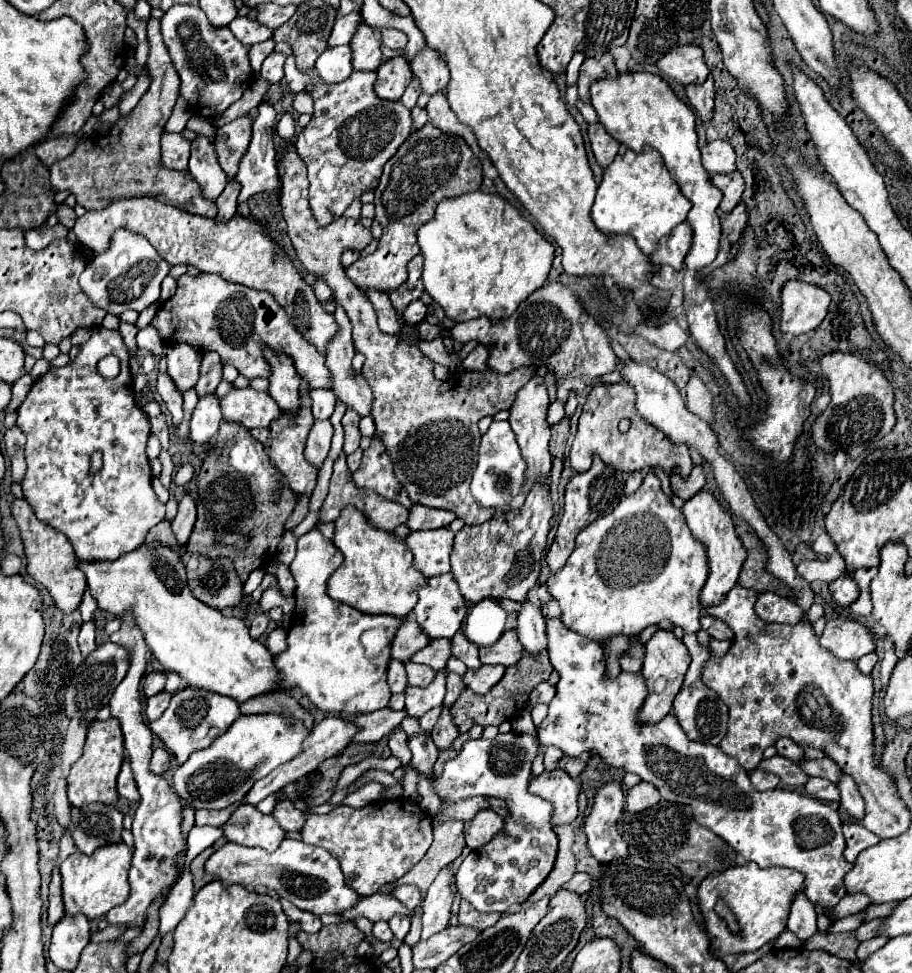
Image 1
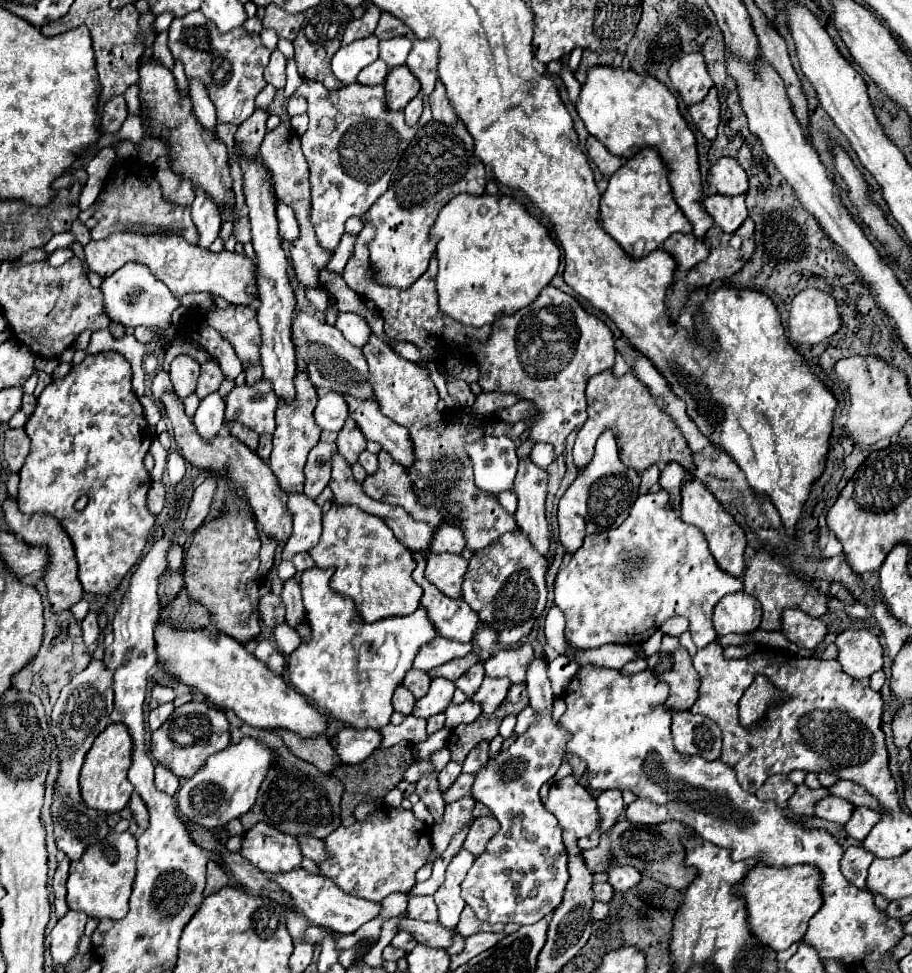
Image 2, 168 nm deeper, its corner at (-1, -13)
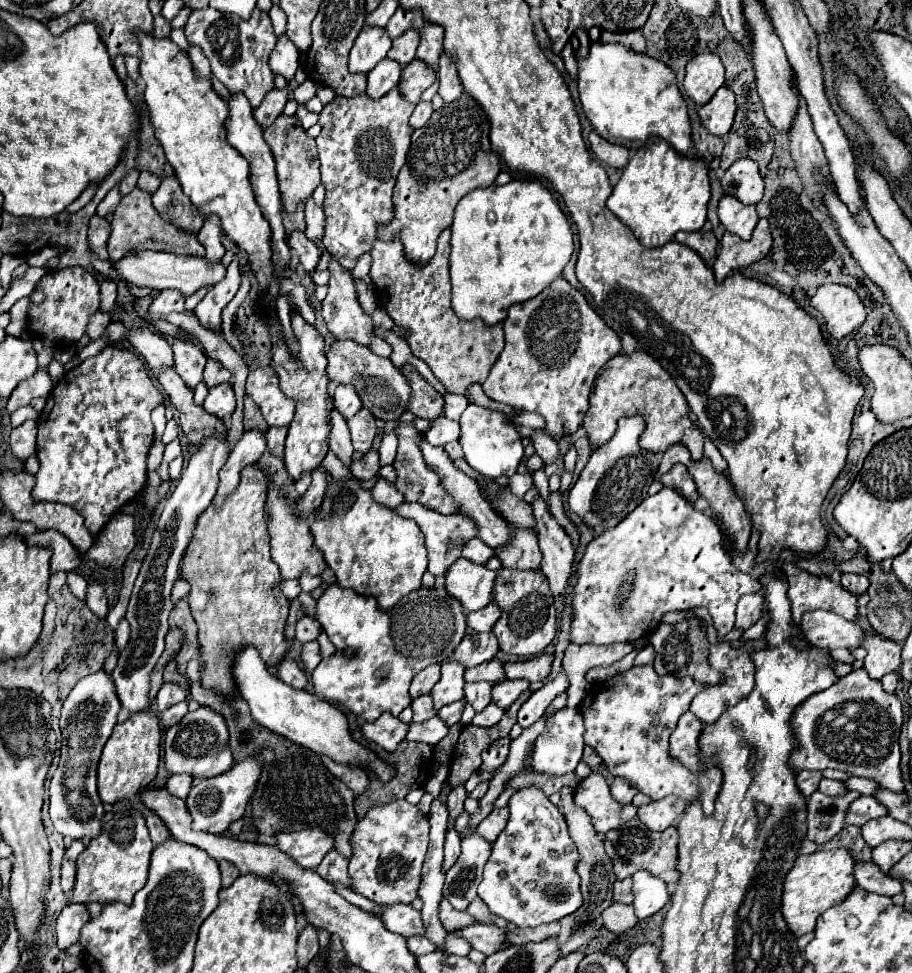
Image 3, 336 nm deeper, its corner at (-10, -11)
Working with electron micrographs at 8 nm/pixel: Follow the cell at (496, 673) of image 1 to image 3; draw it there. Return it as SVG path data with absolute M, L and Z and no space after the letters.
M507 679L507 681L503 681L503 683L497 683L497 685L493 687L493 703L499 705L501 709L509 709L509 705L511 705L513 701L517 701L517 697L519 697L525 689L529 689L529 687L531 687L531 683L529 683L529 681L523 681L523 679L517 679L517 681Z

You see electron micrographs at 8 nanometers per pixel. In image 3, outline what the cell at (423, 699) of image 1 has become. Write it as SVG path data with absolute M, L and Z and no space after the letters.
M459 661L441 663L441 679L431 689L435 709L441 709L449 703L463 699L463 685L465 685L463 673L465 673L465 667Z

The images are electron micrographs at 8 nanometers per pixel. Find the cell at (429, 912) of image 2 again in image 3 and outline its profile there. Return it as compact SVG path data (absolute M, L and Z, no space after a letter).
M447 899L441 901L441 907L439 907L439 917L441 917L441 923L447 931L457 931L457 929L465 929L477 921L473 921L473 917L469 917L467 911L457 911Z

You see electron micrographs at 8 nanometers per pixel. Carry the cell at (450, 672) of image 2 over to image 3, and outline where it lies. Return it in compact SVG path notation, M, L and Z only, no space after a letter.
M497 659L465 671L465 681L469 681L469 683L473 683L473 681L489 681L491 685L497 685L497 683L501 683L505 679L507 677L505 677L503 663L497 661Z

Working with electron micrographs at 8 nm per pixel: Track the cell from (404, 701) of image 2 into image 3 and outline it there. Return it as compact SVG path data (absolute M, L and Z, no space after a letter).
M421 695L421 697L417 697L417 699L411 703L411 707L413 707L413 723L423 723L423 721L427 721L427 719L431 719L431 717L437 715L437 711L433 709L431 695Z

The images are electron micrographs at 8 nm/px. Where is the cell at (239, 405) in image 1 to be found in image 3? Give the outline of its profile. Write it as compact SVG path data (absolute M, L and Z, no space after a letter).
M259 367L249 371L245 389L261 407L261 413L269 427L289 425L293 421L295 403L281 393L279 379L271 367Z

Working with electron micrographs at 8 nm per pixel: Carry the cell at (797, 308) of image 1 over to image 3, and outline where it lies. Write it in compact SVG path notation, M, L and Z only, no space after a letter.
M821 285L813 295L811 305L821 313L825 331L837 341L857 331L867 317L859 295L845 285Z

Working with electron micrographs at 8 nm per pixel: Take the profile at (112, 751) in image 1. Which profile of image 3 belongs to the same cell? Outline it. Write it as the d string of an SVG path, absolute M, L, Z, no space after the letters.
M153 711L133 713L125 723L117 723L109 741L103 747L97 767L97 789L103 803L129 799L145 789L157 775L161 747L161 725Z

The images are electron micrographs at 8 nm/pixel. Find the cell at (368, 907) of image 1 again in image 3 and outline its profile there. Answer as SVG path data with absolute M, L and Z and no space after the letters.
M471 925L467 929L461 929L461 937L465 937L473 949L485 953L485 955L493 955L505 947L509 947L509 943L505 941L509 929L501 929L501 927L495 927L495 925Z

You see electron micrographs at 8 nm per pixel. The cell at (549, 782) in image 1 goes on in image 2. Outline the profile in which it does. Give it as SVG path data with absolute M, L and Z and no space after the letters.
M572 775L550 787L544 807L554 813L564 831L572 831L576 837L586 837L598 829L596 799Z

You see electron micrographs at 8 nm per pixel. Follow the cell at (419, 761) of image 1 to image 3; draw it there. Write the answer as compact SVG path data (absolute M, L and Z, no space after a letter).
M451 829L445 839L445 859L443 859L445 871L449 871L455 865L459 853L461 853L461 839L459 839L459 833L455 829Z

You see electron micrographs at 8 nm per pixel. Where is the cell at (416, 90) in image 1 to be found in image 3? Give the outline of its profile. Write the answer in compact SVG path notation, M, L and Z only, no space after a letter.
M419 101L419 103L417 103L417 107L415 107L415 111L413 111L413 115L411 115L411 119L409 119L409 125L411 125L413 129L419 129L419 127L423 127L423 125L429 121L431 113L433 113L433 107L431 107L431 103Z

